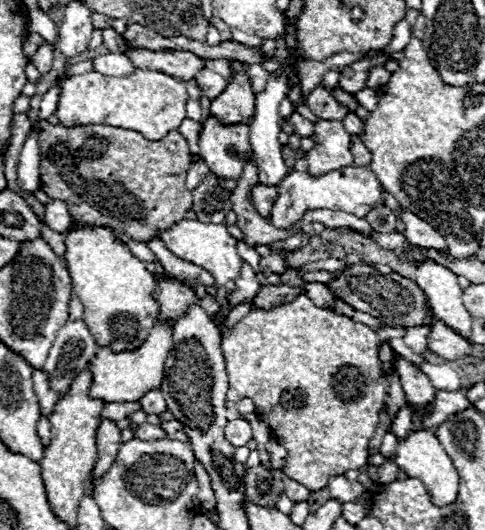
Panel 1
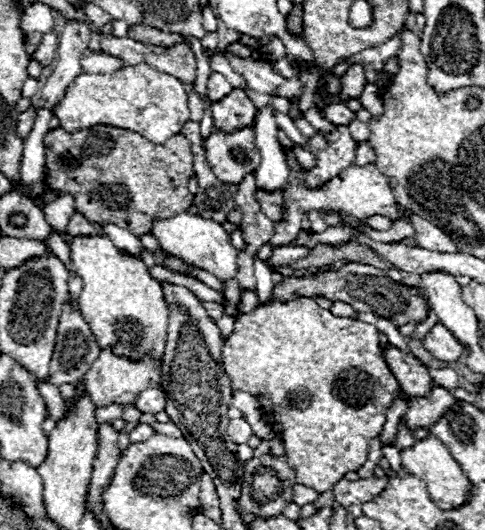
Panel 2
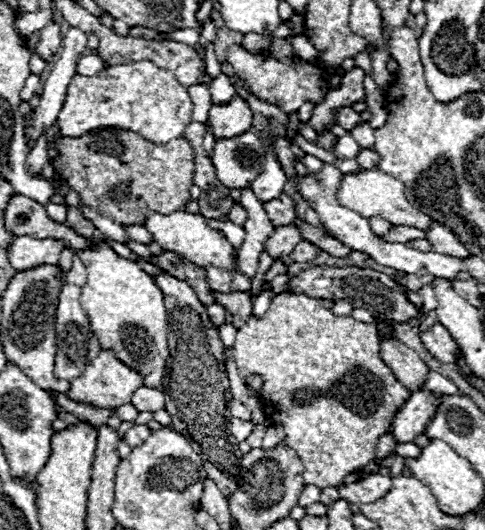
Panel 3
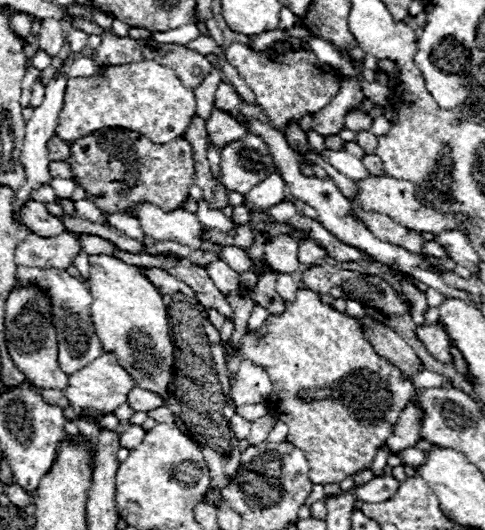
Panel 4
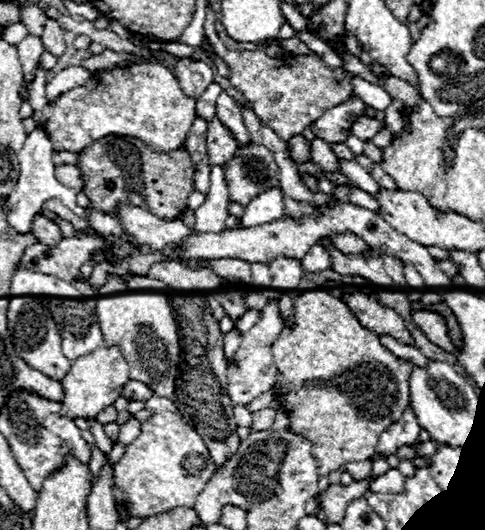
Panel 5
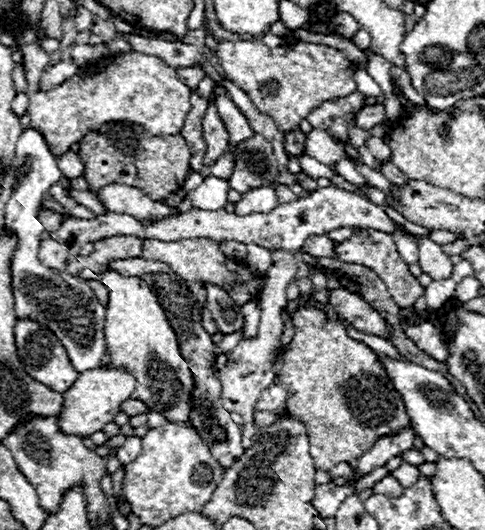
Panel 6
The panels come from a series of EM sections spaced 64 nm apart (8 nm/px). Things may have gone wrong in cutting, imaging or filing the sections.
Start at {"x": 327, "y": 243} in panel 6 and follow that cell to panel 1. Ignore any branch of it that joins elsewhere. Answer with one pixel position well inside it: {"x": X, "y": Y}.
{"x": 273, "y": 266}

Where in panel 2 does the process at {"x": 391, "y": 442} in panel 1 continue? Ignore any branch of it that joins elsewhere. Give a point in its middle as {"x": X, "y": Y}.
{"x": 390, "y": 452}

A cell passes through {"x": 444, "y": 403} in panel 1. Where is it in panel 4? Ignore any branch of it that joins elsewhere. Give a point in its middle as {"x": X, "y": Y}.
{"x": 406, "y": 433}

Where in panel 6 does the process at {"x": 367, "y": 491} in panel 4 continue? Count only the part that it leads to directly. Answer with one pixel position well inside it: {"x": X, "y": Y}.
{"x": 389, "y": 486}

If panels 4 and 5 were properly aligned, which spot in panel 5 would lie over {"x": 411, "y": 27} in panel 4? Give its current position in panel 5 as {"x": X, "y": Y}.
{"x": 411, "y": 31}

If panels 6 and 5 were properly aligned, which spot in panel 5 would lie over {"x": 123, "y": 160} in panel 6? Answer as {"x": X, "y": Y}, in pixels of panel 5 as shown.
{"x": 127, "y": 174}

